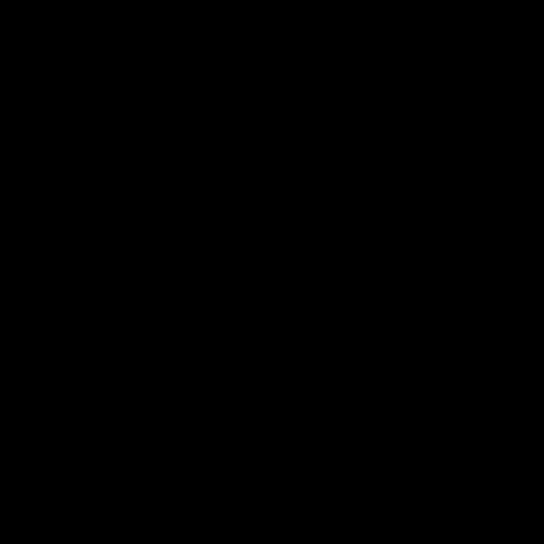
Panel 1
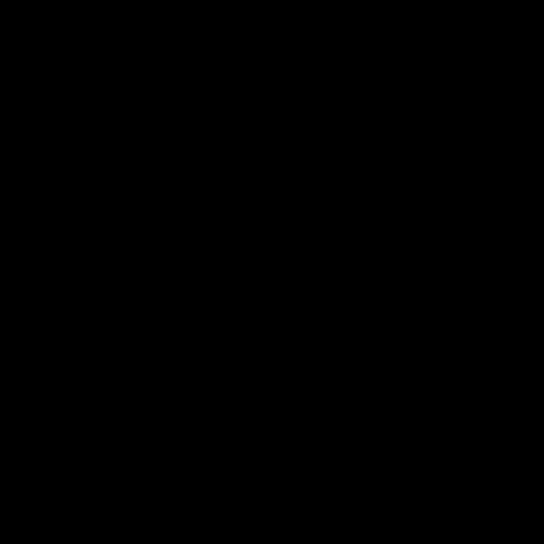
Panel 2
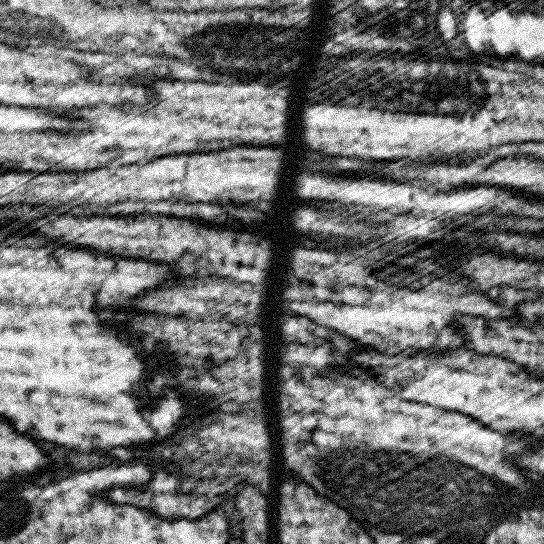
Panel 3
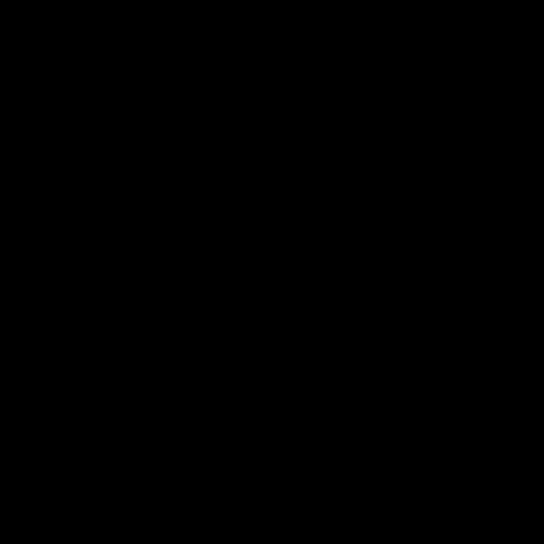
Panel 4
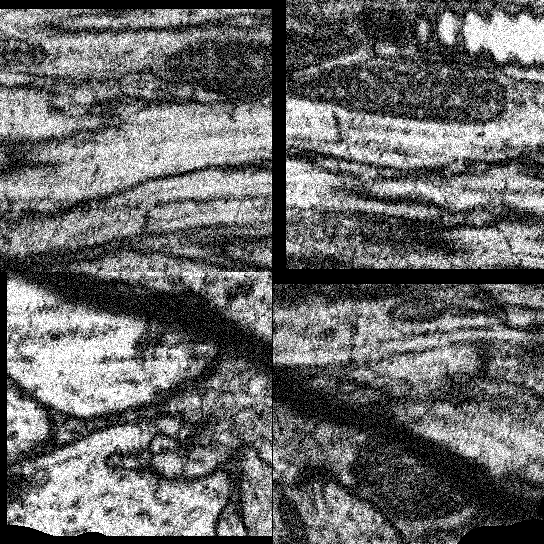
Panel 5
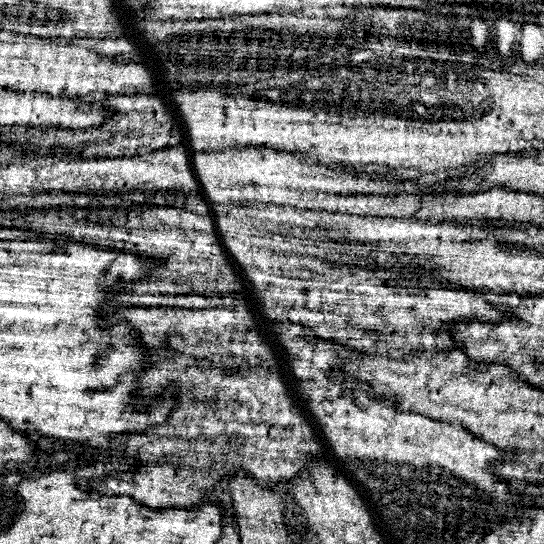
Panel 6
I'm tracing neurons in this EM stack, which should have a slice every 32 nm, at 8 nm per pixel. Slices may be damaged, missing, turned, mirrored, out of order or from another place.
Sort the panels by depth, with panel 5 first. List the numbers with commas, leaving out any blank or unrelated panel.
5, 3, 6

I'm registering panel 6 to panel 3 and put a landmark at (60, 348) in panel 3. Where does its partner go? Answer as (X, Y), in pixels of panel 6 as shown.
(65, 340)

